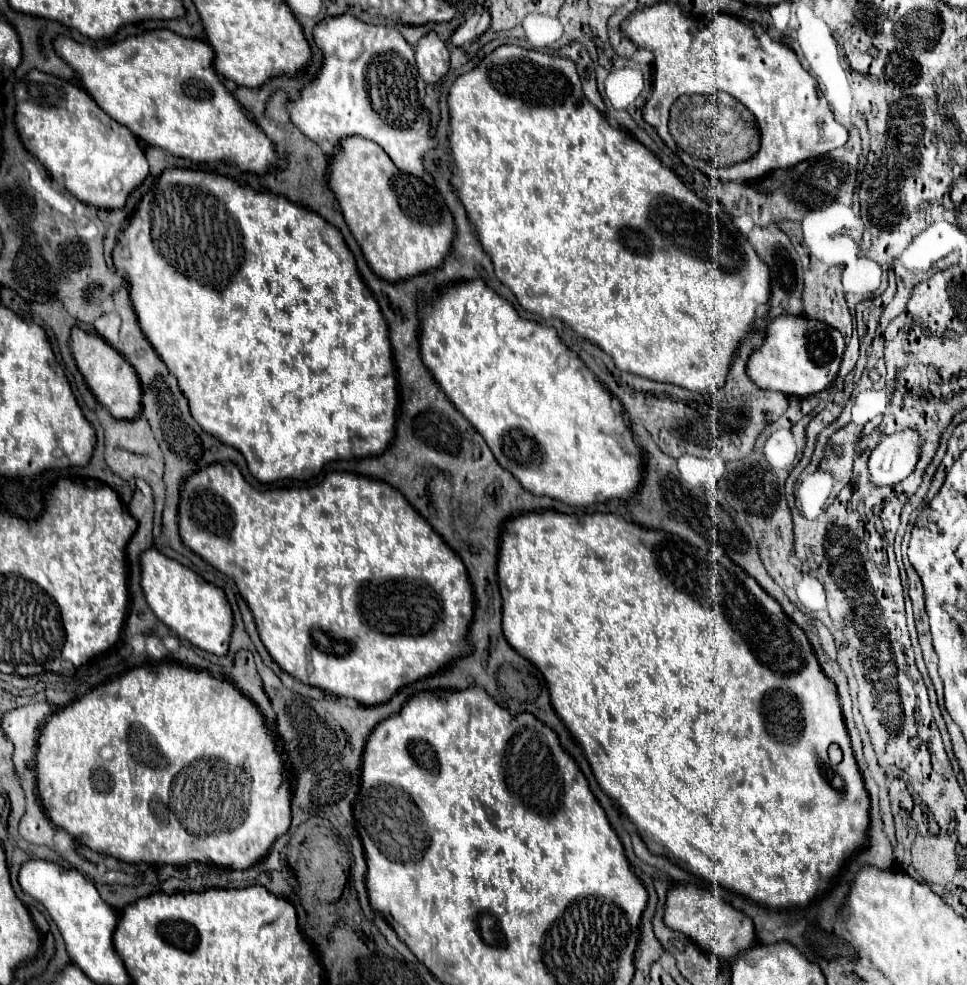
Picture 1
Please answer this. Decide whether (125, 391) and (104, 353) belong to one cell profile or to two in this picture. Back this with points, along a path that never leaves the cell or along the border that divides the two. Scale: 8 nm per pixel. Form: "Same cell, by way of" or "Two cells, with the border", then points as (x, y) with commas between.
Same cell, by way of (113, 374)

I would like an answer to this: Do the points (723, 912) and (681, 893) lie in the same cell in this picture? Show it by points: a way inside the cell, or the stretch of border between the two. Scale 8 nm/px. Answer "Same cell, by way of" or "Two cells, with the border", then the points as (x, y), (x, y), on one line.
Same cell, by way of (715, 904), (699, 903)

